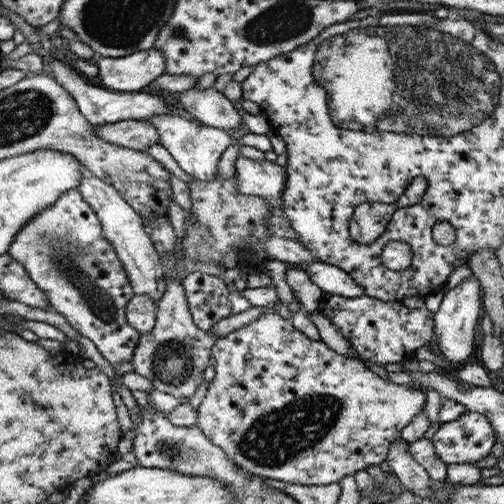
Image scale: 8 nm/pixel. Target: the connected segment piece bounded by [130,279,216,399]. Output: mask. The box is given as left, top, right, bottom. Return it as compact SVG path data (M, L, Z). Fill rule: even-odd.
M171 279L166 282L163 297L156 304L155 322L149 332L140 333L136 347L131 356L132 372L141 375L152 384L152 388L171 394L175 398L190 398L202 381L203 371L208 366L210 350L216 338L210 336L193 324L189 314L181 280Z

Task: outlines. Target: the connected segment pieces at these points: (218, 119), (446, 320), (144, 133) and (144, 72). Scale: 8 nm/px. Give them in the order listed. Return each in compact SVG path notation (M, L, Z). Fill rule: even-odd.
M212 86L205 89L190 88L177 94L177 105L189 112L199 123L225 132L230 128L237 129L243 124L231 101Z
M468 277L459 284L444 292L443 300L439 304L437 312L433 313L433 332L437 336L437 350L443 365L462 363L473 352L473 338L475 338L475 326L481 310L479 284L475 277Z
M120 120L109 124L93 125L97 137L117 146L136 151L147 150L153 144L160 144L159 133L149 121Z
M149 48L117 58L100 57L96 66L103 88L132 93L145 90L147 84L162 75L165 63L161 51Z

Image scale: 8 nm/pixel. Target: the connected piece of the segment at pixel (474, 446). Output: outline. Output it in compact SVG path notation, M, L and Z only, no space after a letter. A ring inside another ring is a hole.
M467 410L455 420L442 422L430 440L445 465L477 462L491 452L496 441L486 417Z

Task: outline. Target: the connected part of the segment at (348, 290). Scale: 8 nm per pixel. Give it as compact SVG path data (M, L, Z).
M317 261L301 268L323 294L346 298L357 298L364 295L361 286L357 286L355 280L351 280L345 272L331 264Z

